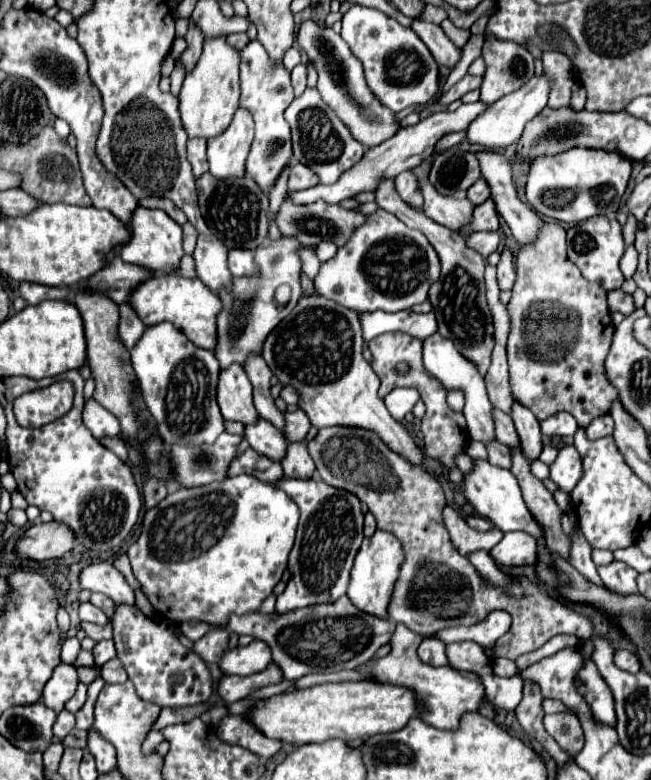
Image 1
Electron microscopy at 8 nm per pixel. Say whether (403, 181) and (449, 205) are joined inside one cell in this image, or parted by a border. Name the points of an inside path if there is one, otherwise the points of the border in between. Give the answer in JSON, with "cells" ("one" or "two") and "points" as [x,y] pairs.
{"cells":"two","points":[[410,170],[411,173],[415,174],[415,177],[417,178],[419,184],[419,189],[422,191],[423,194],[423,211]]}

